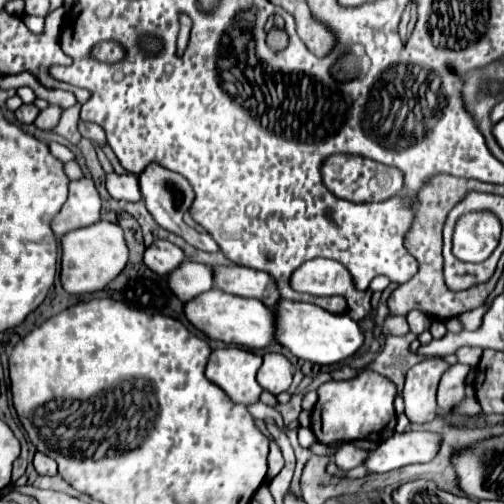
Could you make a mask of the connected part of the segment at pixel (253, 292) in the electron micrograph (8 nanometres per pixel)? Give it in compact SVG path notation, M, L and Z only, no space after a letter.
M241 265L213 267L213 287L239 297L259 299L267 307L275 307L275 303L279 301L277 287L267 273Z

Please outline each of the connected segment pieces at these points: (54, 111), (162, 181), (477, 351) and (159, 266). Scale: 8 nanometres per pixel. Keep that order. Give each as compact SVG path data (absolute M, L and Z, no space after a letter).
M47 107L41 111L41 115L37 115L37 119L33 121L39 129L53 129L59 121L59 115L61 115L61 109L59 107Z
M151 163L151 165L139 175L139 187L141 187L141 195L143 195L143 201L145 201L147 209L149 209L149 213L153 215L153 219L155 219L163 229L167 229L167 231L183 237L189 245L193 245L193 247L197 247L197 249L201 249L201 251L219 251L217 243L213 241L213 237L211 237L209 233L199 233L199 231L195 231L193 227L189 227L189 225L183 223L182 218L185 212L189 210L195 196L193 191L191 191L191 187L189 187L189 183L187 183L183 177L179 177L177 173L169 173L169 171L167 171L165 167L161 167L161 165Z
M461 347L461 349L457 351L457 357L459 357L459 363L477 365L479 359L481 359L481 353L483 353L481 347Z
M155 239L143 253L143 263L157 275L171 273L175 267L181 265L183 259L183 251L165 239Z

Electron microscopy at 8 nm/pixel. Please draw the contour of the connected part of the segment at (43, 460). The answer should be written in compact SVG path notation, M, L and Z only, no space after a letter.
M35 453L33 465L39 475L57 475L57 463L53 463L53 459L43 453Z

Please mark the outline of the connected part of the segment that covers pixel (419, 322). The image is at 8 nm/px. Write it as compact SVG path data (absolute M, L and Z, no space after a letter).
M411 311L411 313L407 315L407 323L409 323L409 329L411 329L413 335L421 335L421 333L427 331L429 325L431 325L429 317L423 315L421 311Z

